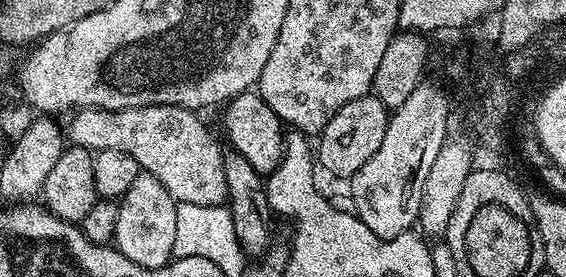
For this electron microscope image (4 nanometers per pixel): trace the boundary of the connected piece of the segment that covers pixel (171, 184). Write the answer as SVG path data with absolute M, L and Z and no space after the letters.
M145 105L139 109L80 109L73 114L68 125L68 137L82 149L99 151L111 148L127 152L142 171L153 173L160 183L174 196L175 202L196 203L197 205L220 205L226 201L226 179L222 166L223 150L210 138L206 125L199 114L179 105Z

